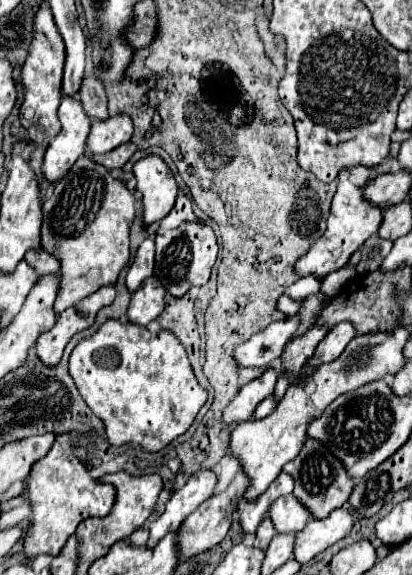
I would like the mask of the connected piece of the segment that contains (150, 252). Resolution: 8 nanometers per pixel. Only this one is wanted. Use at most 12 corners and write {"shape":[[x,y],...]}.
{"shape":[[145,239],[127,273],[129,291],[155,271],[155,241]]}

